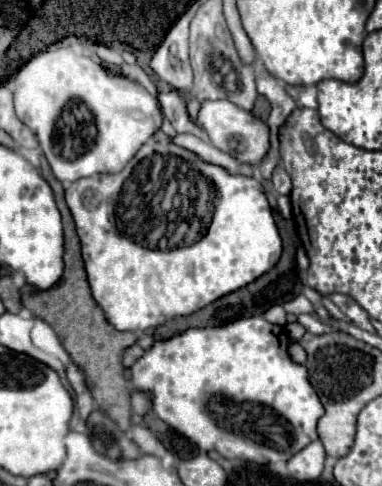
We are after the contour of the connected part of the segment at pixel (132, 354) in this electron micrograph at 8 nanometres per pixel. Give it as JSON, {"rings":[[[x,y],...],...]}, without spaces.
{"rings":[[[133,344],[131,348],[127,348],[127,350],[125,350],[125,354],[123,354],[123,364],[125,364],[127,368],[131,368],[131,366],[133,366],[133,362],[141,358],[141,354],[143,354],[143,352],[145,352],[145,350],[143,350],[139,344]]]}

